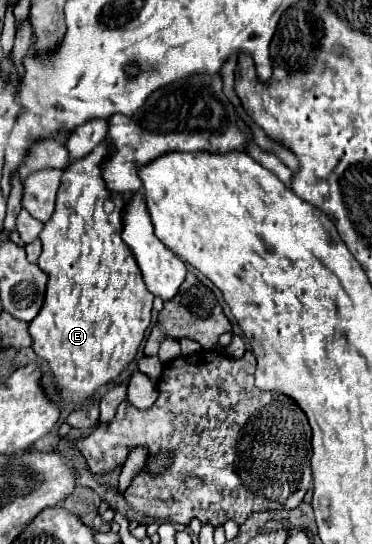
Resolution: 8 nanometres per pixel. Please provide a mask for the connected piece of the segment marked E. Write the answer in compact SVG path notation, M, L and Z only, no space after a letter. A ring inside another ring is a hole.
M102 140L88 156L84 156L84 160L76 160L76 162L72 162L72 164L66 166L66 170L64 170L64 174L62 174L62 184L60 184L60 190L58 190L56 210L54 210L52 218L44 224L44 228L42 228L42 232L40 232L42 254L40 254L40 258L38 258L38 266L40 266L44 272L48 272L50 278L48 278L48 288L46 288L44 306L42 306L40 314L30 322L30 328L28 328L28 330L30 330L30 336L32 336L32 348L34 348L34 352L38 354L38 358L42 358L42 360L48 362L48 366L50 366L50 370L52 370L56 382L58 382L58 386L62 386L60 398L72 400L72 402L76 402L76 404L82 404L82 402L90 400L90 394L92 394L98 386L110 384L110 382L134 360L136 350L138 350L140 342L144 340L146 328L150 326L150 320L152 320L150 314L152 314L152 300L154 300L154 296L146 290L146 284L142 282L138 264L136 264L136 260L134 260L130 248L128 248L126 242L122 240L122 226L124 226L124 224L122 224L122 212L124 212L126 200L124 200L124 196L120 196L120 194L110 194L108 188L106 188L106 184L104 184L104 180L102 180L100 168L102 168L104 160L108 160L108 154L110 154L110 152L108 152L108 140ZM108 198L114 200L114 204L116 204L114 212L110 212L110 214L106 214L106 212L102 210L102 204L104 204L104 200L108 200Z

